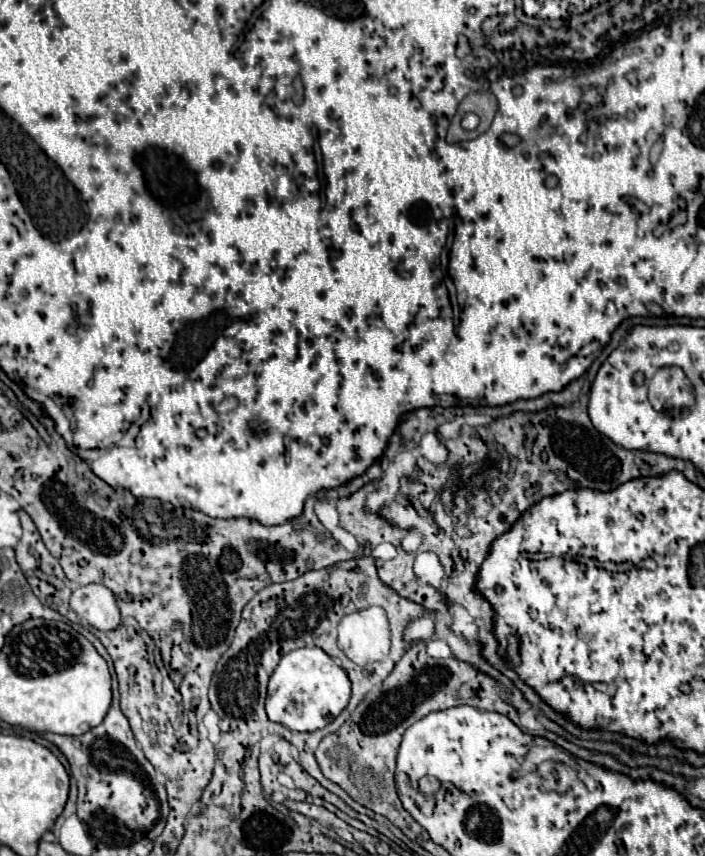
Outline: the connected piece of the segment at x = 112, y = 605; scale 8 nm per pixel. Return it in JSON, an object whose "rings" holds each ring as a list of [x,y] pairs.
{"rings":[[[99,583],[83,585],[71,595],[71,609],[77,617],[95,629],[109,631],[119,625],[119,607],[115,595]]]}

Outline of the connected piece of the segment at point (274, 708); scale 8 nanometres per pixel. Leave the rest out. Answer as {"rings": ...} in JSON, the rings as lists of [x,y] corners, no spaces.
{"rings":[[[301,647],[287,653],[275,667],[269,687],[265,711],[275,723],[289,727],[291,731],[317,731],[331,723],[349,703],[351,683],[347,673],[319,647]]]}

